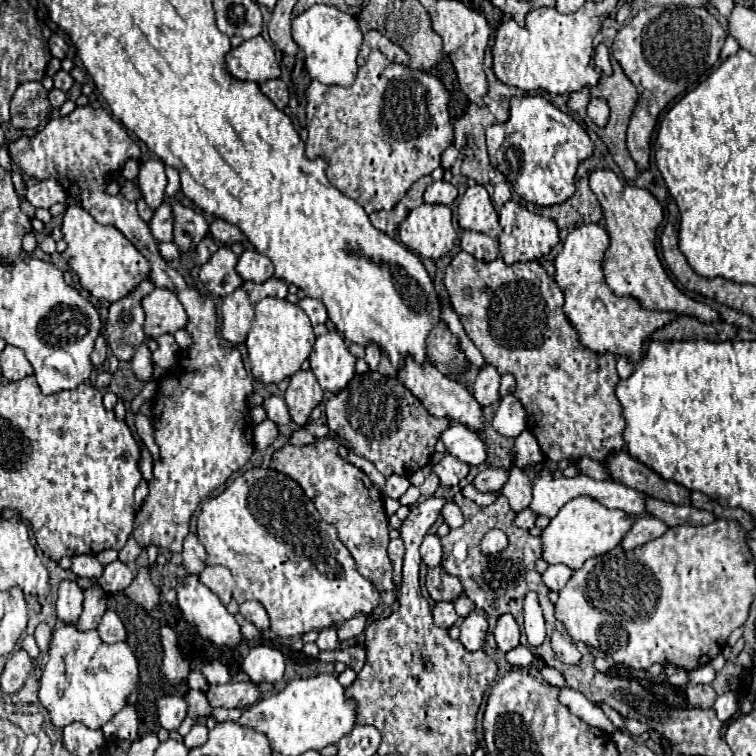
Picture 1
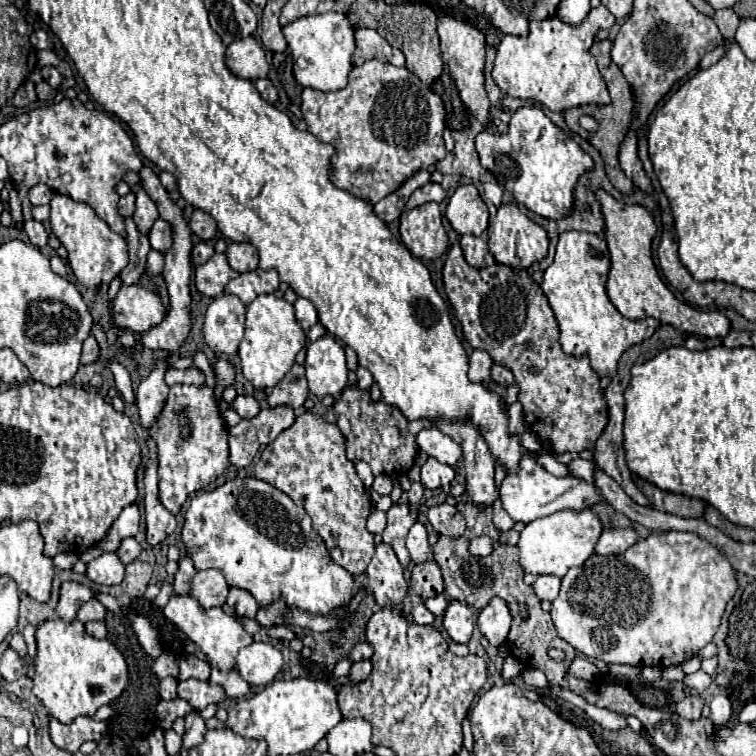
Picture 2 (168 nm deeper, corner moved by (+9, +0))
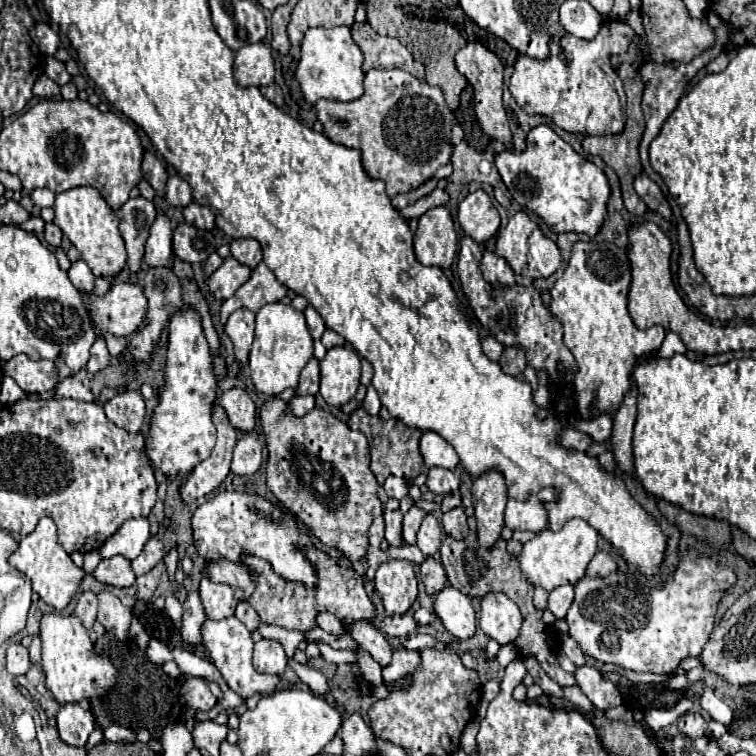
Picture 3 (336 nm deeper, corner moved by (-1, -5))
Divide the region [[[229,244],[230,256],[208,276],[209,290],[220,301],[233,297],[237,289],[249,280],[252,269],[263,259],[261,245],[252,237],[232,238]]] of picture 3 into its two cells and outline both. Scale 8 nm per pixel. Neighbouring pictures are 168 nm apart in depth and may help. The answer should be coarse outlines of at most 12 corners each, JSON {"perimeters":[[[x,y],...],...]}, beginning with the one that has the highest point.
{"perimeters":[[[252,237],[232,238],[230,256],[255,269],[263,259]],[[227,256],[208,276],[209,290],[230,299],[251,275],[250,267]]]}

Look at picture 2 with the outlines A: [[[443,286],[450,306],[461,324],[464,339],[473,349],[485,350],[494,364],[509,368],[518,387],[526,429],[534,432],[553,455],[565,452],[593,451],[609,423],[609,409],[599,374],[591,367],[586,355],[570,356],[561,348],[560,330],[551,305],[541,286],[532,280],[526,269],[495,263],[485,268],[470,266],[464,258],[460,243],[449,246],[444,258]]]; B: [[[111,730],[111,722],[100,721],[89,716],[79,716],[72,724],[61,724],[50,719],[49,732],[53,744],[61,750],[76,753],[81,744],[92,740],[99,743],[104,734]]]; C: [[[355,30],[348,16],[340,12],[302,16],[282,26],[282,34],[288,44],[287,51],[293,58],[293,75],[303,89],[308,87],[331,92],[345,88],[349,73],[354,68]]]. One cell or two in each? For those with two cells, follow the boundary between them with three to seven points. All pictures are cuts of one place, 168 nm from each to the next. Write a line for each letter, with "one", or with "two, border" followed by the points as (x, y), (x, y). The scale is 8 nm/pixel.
A: one
B: one
C: one

